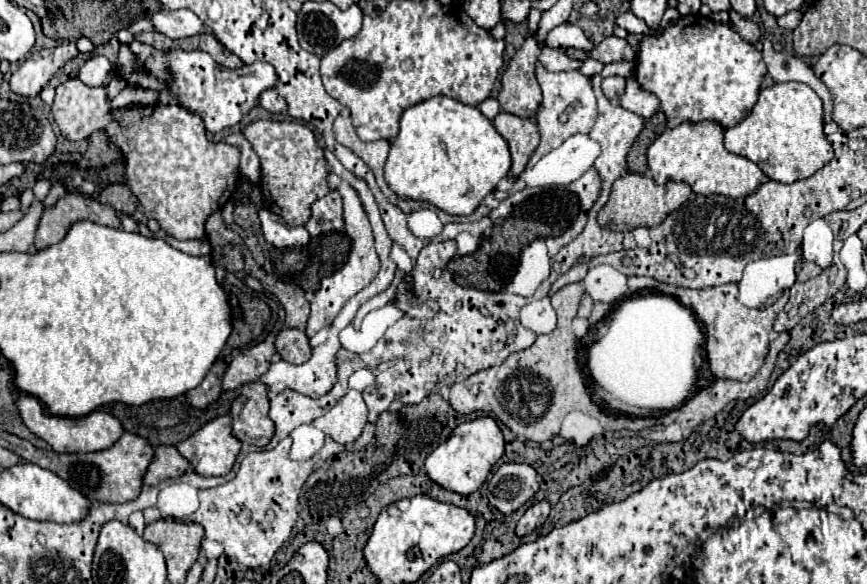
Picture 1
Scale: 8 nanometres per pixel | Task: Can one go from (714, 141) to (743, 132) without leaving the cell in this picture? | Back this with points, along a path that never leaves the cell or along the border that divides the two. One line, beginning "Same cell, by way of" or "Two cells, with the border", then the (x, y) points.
Two cells, with the border (725, 129), (724, 147), (730, 153), (741, 155), (756, 163), (764, 172), (766, 179)

